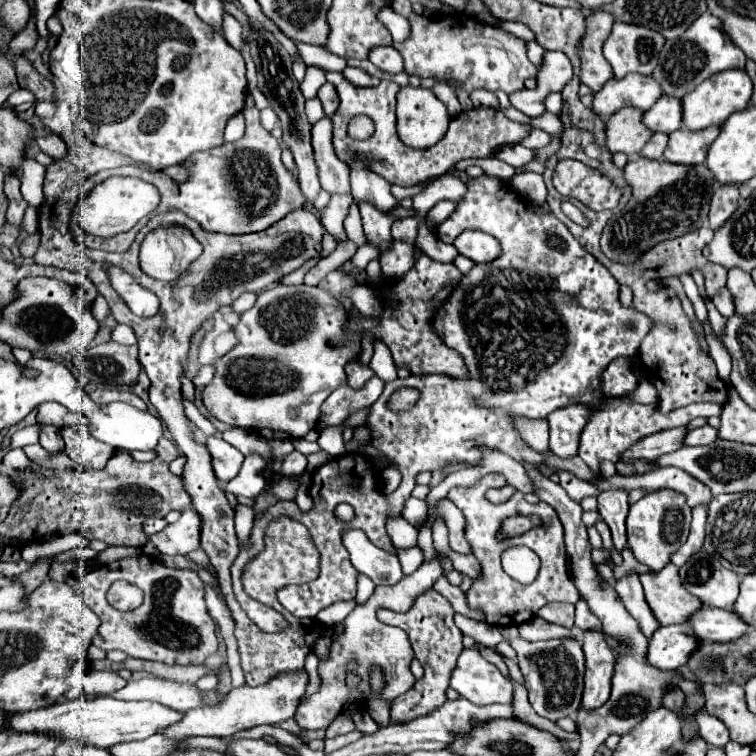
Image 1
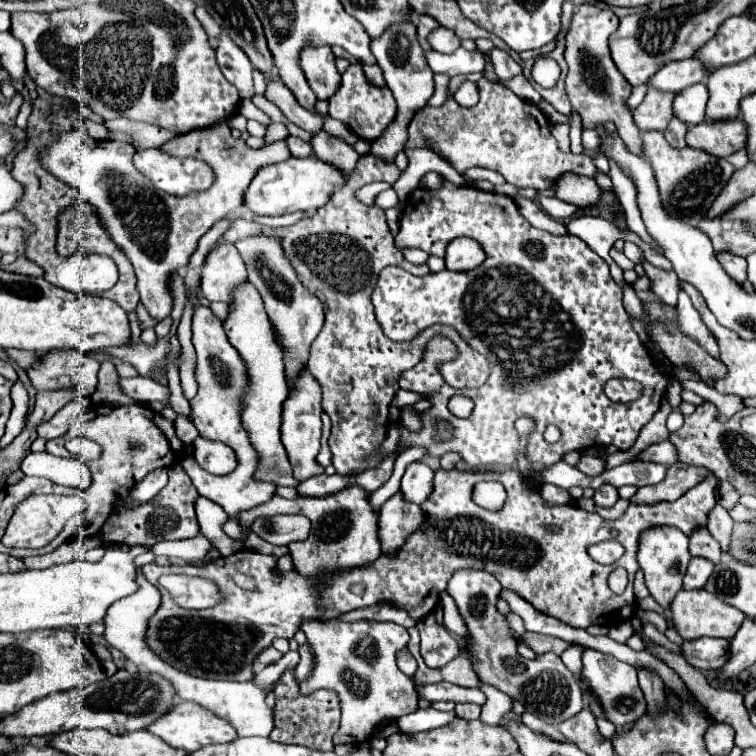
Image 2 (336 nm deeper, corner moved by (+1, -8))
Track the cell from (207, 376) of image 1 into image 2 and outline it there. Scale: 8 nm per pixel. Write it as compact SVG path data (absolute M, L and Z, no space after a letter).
M135 376L135 378L119 378L119 386L123 390L123 394L127 394L129 398L133 398L137 404L149 404L149 402L160 401L164 408L160 414L175 422L177 413L169 404L170 390L168 386L157 384L153 380L147 380L143 376Z

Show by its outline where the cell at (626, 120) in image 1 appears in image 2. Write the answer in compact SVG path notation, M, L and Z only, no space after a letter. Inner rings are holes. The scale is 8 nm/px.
M649 90L641 106L633 110L635 124L641 132L645 130L663 130L673 118L673 98L675 94L667 94L663 90ZM665 124L665 126L657 126Z

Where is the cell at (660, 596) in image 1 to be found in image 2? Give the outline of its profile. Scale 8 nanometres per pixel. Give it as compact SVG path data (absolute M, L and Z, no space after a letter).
M681 590L675 600L671 602L671 620L675 624L675 630L685 640L695 640L703 636L717 636L731 640L735 636L735 630L739 630L743 622L743 612L735 610L735 606L727 606L725 602L719 602L713 594L707 594L707 590Z

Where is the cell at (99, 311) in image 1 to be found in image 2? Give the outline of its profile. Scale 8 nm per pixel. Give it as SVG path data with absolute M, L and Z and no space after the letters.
M105 360L101 364L101 370L99 370L99 384L97 384L97 390L95 394L91 396L93 404L99 406L99 404L113 404L113 406L123 406L123 404L135 404L131 398L127 398L119 384L117 384L119 376L117 376L117 370L115 366Z

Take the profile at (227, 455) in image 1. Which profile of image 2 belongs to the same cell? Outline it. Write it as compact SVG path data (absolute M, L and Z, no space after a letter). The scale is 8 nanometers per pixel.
M197 438L193 442L195 450L193 450L193 458L197 460L197 464L211 472L211 474L229 474L235 470L237 466L237 458L235 452L223 444L223 442L215 442L215 440L205 440L205 438Z

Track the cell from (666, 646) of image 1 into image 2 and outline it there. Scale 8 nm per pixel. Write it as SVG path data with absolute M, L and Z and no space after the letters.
M697 638L683 642L683 656L699 670L719 670L727 664L729 640L723 638Z

